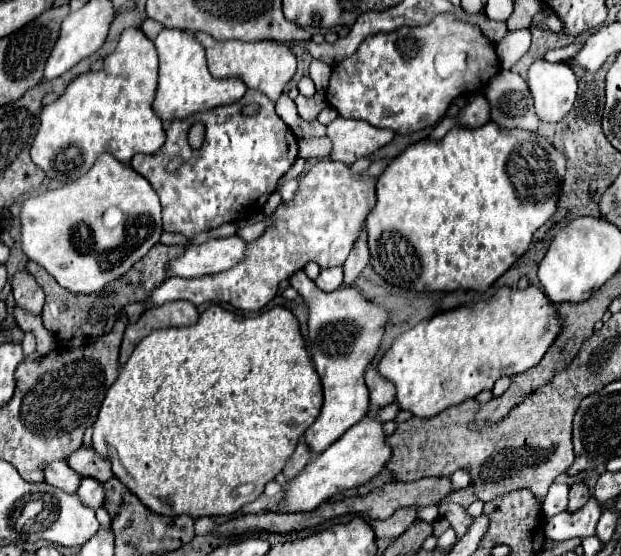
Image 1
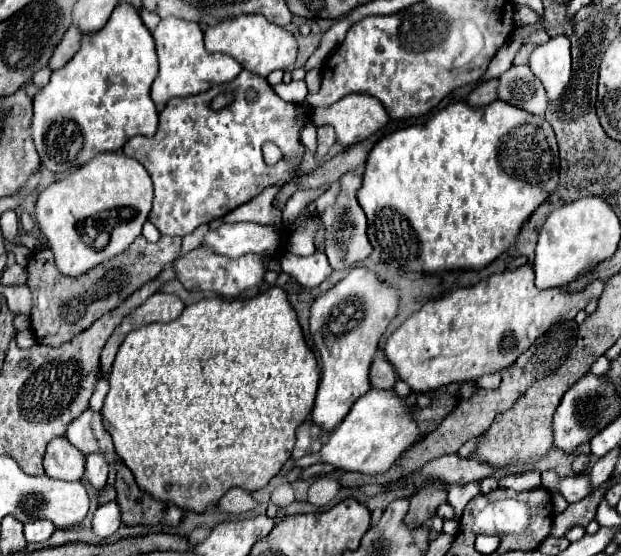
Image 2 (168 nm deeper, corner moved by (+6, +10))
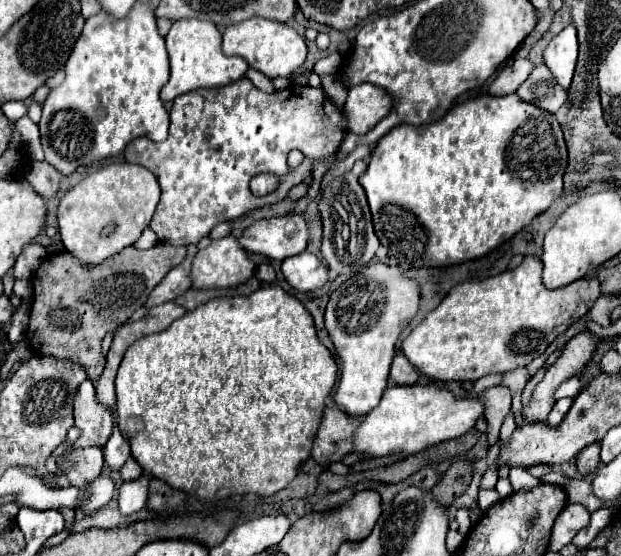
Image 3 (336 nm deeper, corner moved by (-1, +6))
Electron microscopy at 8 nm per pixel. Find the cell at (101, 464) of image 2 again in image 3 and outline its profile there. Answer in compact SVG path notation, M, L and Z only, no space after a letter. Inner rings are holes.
M114 427L114 433L110 435L110 439L102 451L104 451L104 463L106 463L106 467L110 467L110 471L118 471L126 463L126 459L130 457L130 445L122 437L118 427Z

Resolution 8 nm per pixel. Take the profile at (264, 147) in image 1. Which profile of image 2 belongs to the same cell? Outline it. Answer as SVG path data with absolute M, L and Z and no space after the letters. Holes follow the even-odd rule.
M241 71L235 81L215 85L199 97L181 97L169 101L161 111L159 131L151 137L131 137L123 153L137 159L149 171L155 185L155 201L149 221L161 235L185 237L199 225L225 217L239 205L257 197L265 187L285 185L295 177L289 159L301 147L299 131L311 121L309 109L283 101L263 77ZM253 89L257 97L249 101L245 93ZM219 93L235 93L235 101L219 111L211 109L211 101ZM273 141L283 149L283 159L269 167L263 161L261 145Z

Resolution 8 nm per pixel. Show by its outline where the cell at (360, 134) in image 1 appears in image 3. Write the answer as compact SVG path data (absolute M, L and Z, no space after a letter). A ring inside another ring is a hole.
M362 83L348 91L344 109L346 109L348 131L364 135L370 129L374 129L376 123L390 113L392 99L380 87Z

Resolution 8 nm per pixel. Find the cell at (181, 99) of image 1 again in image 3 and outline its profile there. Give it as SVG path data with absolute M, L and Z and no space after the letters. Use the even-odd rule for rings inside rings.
M198 19L174 21L166 35L166 51L170 57L170 81L162 87L160 99L166 103L196 89L224 87L242 79L248 71L246 59L224 55L220 43L222 43L222 35L216 29L216 25L210 21L198 21Z

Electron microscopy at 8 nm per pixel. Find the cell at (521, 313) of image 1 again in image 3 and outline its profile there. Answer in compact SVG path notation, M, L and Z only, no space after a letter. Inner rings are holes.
M526 257L516 269L508 269L496 277L482 281L468 281L456 285L442 303L428 313L428 317L402 341L404 357L430 381L478 381L490 373L506 373L516 367L526 367L540 357L548 345L562 335L572 323L588 313L600 295L600 281L578 279L562 289L546 289L542 285L542 261Z

